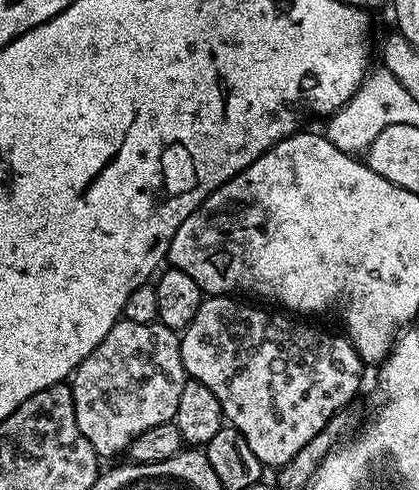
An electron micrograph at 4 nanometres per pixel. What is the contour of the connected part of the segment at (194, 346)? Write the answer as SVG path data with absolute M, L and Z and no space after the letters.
M234 296L203 297L192 324L181 331L180 360L187 375L204 384L204 388L220 400L223 419L248 440L248 448L252 448L256 460L260 460L263 467L277 468L288 464L338 411L347 409L348 402L362 386L364 363L345 333L329 334L289 313L273 314L236 299Z

